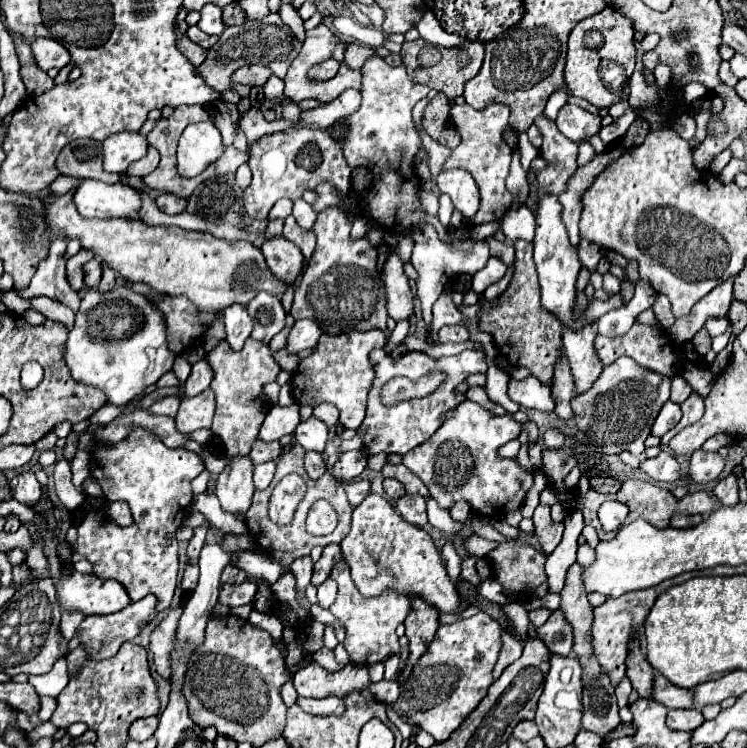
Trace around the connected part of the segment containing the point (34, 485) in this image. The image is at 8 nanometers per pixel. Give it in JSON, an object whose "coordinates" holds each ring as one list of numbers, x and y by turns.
{"coordinates":[[19,474,9,482,11,489,11,496,27,506,35,506,41,498,41,486,35,478,35,474]]}

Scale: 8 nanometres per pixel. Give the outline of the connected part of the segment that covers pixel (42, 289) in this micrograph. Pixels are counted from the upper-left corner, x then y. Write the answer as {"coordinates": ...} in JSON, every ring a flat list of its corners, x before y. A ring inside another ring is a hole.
{"coordinates":[[63,238,53,240,49,246,47,258,41,260,29,286,23,290,15,290,15,292,25,300,31,300,37,296,47,296,51,300,59,300,61,304,65,304,73,312,77,312,81,298,77,292,71,290,71,286,65,278,65,248,67,248,67,240,63,240]]}

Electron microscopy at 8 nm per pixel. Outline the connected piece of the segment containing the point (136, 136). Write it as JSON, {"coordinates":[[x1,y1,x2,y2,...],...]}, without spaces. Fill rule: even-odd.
{"coordinates":[[119,132,115,136,109,136,103,142,103,168,105,172,121,174,127,170,127,166,147,152,147,138,139,132]]}

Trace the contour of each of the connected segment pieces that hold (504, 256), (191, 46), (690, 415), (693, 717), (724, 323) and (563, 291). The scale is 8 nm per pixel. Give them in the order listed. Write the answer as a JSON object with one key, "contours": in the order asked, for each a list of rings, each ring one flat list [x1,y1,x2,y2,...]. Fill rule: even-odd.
{"contours":[[[493,236,485,238,489,244,491,256,501,258,505,264,511,264,515,260,515,248,511,242,495,242]],[[179,34,179,40,177,40,177,46,179,50,193,62,193,66,201,66,207,58,207,50,203,50,201,46,197,46,195,42,191,42,187,36,181,36]],[[695,392,681,404,681,410,683,410,683,418,679,420,679,424,675,426,675,428,671,428,663,438,661,438,661,444,669,444,669,440,677,434,677,432,681,432,685,426,689,426,689,424,693,424,693,422,697,422,701,416,703,416,703,398,701,396,697,396]],[[669,710,667,714,667,726,671,730,685,730,685,732,693,732,697,730,701,724,705,722,703,714,699,710]],[[726,317,710,318,705,323,704,327,711,337,716,337,726,332,729,327,729,320]],[[539,192,539,204,537,204,537,234,535,234,535,264,537,264,537,272,539,272,539,284,541,284,541,304,545,310,549,310,551,314,555,314,563,326,569,328,581,328,587,322,595,322,599,320,605,312,615,310,619,306,623,306,623,298,619,294,609,296,607,300,592,299,589,306,585,308,585,312,577,318,573,308,575,308,575,300,577,300,577,274,581,270,581,262,577,256,577,250,569,244,567,238,567,230,561,222,561,204,557,200,557,196,549,196]]]}

